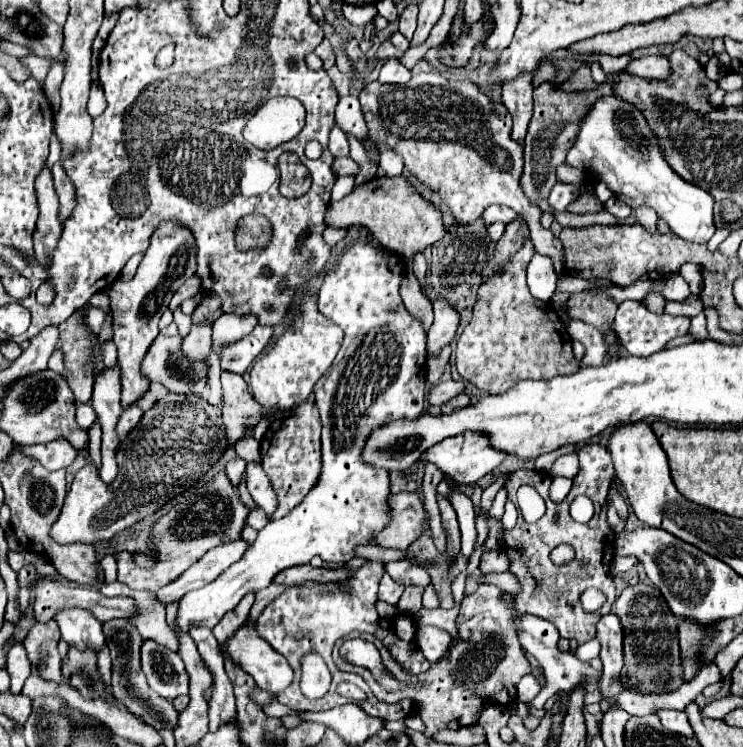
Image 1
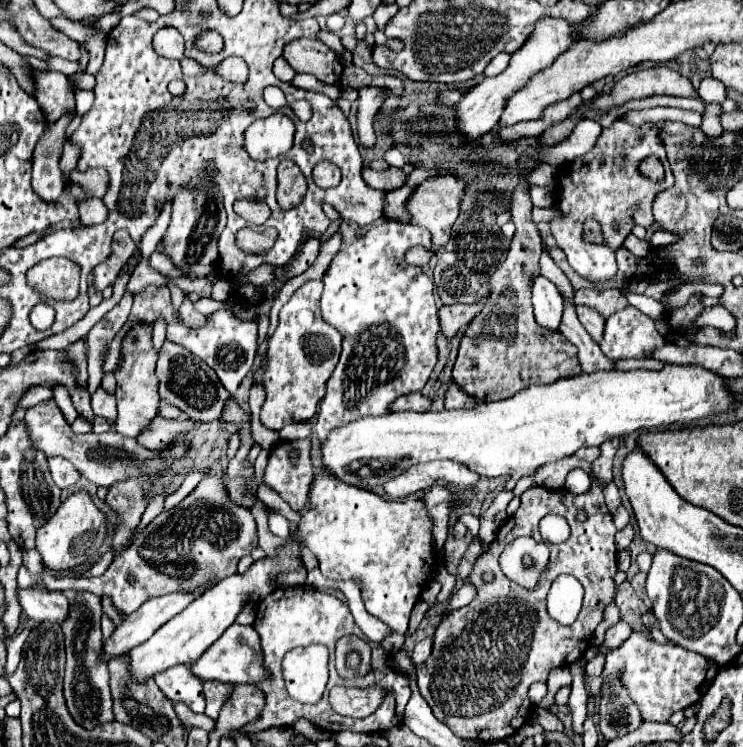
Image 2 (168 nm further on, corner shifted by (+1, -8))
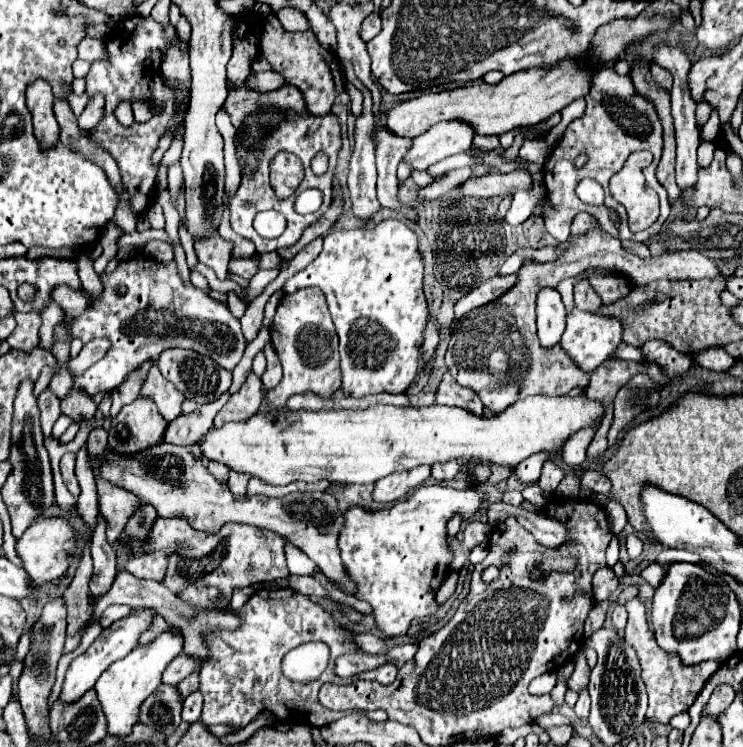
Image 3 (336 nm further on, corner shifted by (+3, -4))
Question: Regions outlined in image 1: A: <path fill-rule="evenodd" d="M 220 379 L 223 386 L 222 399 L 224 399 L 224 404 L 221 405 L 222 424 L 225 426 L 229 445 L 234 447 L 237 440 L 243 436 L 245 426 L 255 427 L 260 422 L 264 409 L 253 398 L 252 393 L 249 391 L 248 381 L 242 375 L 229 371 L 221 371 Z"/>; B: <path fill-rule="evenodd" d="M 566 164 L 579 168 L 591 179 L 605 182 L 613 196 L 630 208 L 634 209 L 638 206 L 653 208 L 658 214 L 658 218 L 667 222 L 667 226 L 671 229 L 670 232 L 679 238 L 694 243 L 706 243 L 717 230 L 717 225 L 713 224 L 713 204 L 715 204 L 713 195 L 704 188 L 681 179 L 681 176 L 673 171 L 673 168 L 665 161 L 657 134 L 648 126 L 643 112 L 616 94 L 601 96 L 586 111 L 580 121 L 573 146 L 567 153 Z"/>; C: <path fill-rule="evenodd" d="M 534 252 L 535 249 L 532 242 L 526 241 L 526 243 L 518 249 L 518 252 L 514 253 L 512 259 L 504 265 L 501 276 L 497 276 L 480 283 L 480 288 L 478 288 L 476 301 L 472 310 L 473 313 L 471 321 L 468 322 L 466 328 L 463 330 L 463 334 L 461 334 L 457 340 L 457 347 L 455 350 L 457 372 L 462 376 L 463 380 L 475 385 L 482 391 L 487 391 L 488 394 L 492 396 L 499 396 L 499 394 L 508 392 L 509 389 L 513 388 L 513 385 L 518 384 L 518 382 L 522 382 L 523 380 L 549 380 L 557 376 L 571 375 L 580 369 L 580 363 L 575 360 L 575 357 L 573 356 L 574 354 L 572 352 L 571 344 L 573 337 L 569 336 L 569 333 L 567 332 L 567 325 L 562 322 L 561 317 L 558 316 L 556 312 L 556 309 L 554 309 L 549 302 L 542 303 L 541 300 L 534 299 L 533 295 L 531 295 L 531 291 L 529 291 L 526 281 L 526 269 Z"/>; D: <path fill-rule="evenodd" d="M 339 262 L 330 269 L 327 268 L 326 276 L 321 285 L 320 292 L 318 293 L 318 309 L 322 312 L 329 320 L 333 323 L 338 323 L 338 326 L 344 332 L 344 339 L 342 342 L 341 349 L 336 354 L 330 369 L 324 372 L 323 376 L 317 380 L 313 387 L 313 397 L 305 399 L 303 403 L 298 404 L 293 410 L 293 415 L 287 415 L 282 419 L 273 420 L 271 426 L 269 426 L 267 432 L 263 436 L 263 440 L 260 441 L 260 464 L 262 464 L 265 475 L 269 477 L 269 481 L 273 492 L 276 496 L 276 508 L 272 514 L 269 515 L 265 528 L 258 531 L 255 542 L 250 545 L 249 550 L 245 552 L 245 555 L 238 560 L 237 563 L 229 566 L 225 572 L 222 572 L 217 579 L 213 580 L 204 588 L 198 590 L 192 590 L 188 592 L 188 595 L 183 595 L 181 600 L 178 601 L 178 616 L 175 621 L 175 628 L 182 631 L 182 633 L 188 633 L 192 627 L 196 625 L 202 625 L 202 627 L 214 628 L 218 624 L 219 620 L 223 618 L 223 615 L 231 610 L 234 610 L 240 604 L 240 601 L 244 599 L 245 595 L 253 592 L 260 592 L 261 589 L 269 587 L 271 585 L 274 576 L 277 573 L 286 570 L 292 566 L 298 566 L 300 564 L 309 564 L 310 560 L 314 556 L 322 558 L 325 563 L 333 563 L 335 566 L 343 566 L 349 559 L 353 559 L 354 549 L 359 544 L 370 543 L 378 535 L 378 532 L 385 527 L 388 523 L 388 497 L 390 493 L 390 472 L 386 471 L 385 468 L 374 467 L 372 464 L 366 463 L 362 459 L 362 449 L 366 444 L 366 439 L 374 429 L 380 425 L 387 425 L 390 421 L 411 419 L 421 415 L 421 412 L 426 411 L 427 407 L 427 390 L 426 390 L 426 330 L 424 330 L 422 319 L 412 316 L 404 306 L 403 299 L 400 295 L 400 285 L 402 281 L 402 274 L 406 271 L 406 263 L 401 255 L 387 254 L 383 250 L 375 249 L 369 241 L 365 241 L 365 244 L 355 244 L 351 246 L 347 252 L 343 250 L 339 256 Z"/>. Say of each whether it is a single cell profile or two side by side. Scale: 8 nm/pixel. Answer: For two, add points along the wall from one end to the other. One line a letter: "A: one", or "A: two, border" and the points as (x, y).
A: one
B: one
C: one
D: two, border (314, 400), (321, 422), (320, 473), (316, 483), (295, 507), (285, 515), (269, 521)

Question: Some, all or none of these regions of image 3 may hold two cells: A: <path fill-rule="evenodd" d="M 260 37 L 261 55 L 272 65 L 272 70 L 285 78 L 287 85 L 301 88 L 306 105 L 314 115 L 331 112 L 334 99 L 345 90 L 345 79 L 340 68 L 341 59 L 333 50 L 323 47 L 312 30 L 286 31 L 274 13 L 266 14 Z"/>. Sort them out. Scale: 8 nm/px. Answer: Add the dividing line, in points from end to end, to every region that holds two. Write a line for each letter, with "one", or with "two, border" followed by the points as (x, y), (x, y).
A: one

